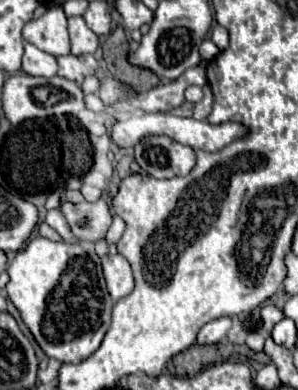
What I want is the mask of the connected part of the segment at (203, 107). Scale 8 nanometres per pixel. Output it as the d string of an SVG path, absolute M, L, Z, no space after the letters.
M204 86L204 98L198 104L194 104L194 118L196 120L206 120L210 110L212 110L212 102L214 102L212 90L210 90L210 86Z

